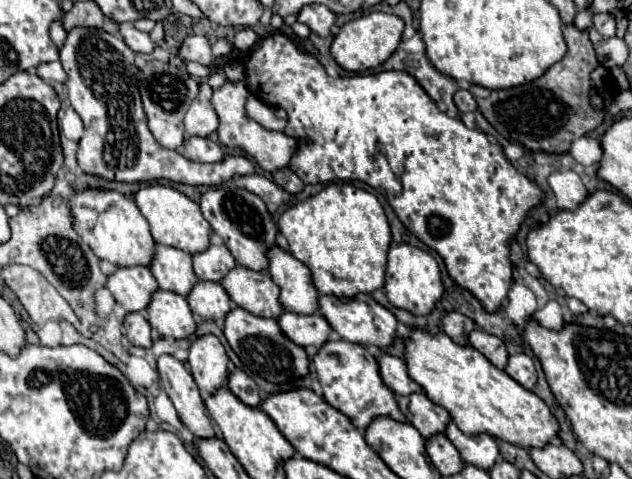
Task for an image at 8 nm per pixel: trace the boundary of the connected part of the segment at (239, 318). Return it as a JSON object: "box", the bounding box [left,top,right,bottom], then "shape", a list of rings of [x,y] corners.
{"box":[223,307,309,383],"shape":[[[233,307],[225,317],[223,333],[225,333],[231,349],[241,359],[241,363],[251,373],[257,373],[267,381],[289,383],[289,381],[295,381],[309,373],[309,359],[307,359],[305,349],[295,345],[293,341],[289,341],[289,337],[285,337],[285,333],[281,333],[275,319],[257,317],[249,311],[245,311],[243,307]]]}

